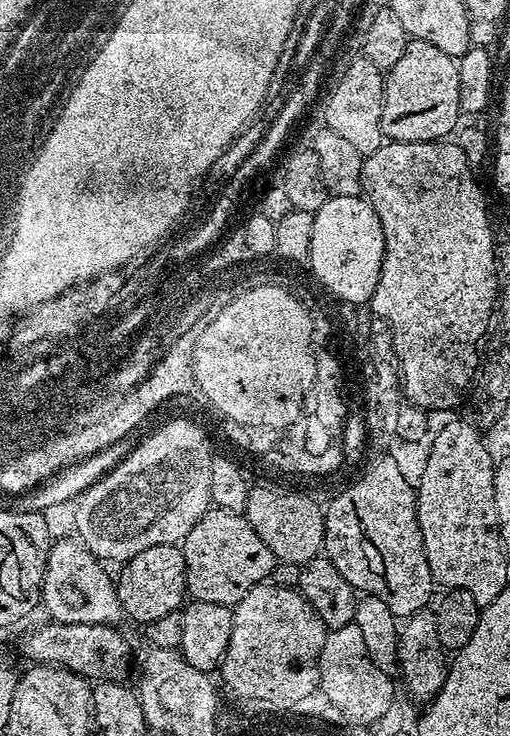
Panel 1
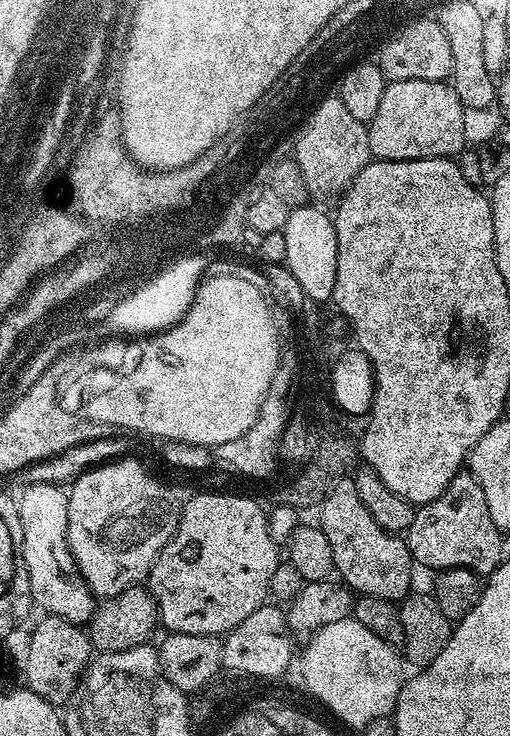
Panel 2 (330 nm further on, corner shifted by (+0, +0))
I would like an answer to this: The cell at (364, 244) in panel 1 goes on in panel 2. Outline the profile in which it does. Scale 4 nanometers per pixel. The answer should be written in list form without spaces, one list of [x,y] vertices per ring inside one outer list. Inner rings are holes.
[[[305,206],[293,208],[288,215],[283,233],[286,238],[286,258],[284,264],[291,276],[298,280],[298,286],[309,301],[331,301],[334,282],[338,274],[338,238],[336,222],[320,208]]]

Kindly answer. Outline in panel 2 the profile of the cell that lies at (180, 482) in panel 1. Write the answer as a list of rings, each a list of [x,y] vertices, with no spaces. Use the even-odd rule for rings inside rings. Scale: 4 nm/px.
[[[127,458],[113,459],[80,472],[71,481],[67,494],[68,545],[93,596],[107,598],[139,585],[166,546],[168,534],[172,532],[176,522],[178,498],[169,491],[164,492],[164,488],[160,488],[155,480],[148,479],[148,476]]]

